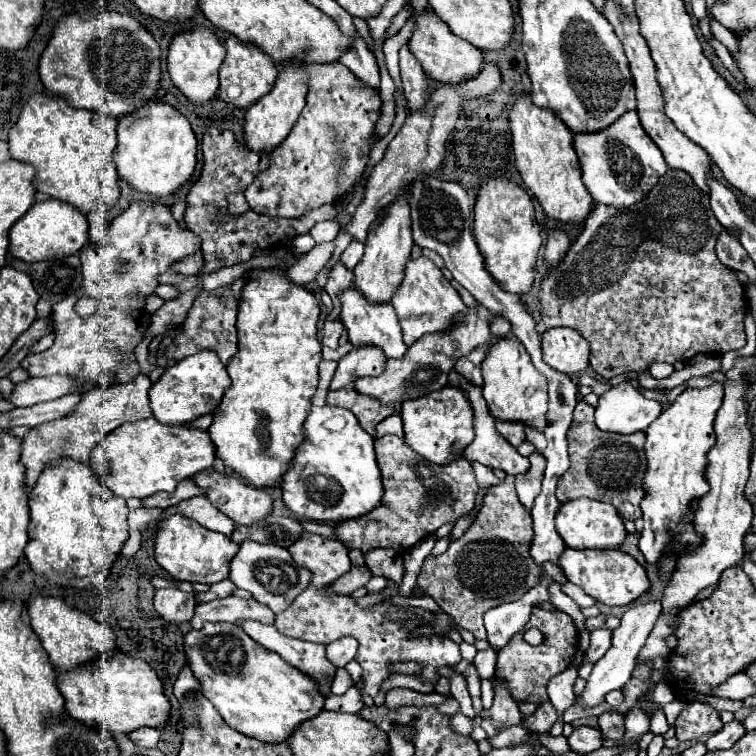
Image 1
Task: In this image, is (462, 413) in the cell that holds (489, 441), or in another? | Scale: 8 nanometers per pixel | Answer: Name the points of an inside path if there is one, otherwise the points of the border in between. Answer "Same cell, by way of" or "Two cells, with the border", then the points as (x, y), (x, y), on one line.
Two cells, with the border (449, 385), (457, 386), (464, 390), (473, 408), (475, 438), (465, 449), (464, 454)

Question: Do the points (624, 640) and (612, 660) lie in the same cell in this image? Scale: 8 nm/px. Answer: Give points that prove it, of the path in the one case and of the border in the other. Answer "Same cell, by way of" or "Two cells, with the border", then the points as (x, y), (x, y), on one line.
Same cell, by way of (614, 657)

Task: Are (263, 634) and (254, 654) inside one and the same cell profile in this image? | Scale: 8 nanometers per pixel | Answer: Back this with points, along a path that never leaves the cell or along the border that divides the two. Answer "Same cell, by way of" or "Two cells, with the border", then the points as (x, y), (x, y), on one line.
Two cells, with the border (240, 624), (241, 629), (253, 641), (278, 653), (289, 665), (313, 677), (319, 683), (323, 695)

